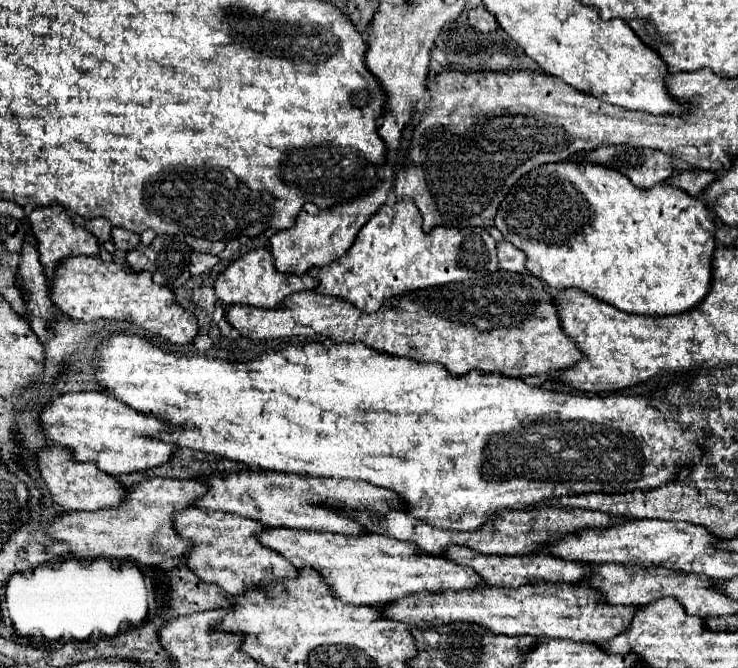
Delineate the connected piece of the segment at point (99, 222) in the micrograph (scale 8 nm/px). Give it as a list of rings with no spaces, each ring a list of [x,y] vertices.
[[[88,219],[88,221],[86,221],[86,229],[88,229],[90,233],[94,233],[100,243],[112,239],[112,237],[110,237],[112,225],[110,225],[106,219]]]

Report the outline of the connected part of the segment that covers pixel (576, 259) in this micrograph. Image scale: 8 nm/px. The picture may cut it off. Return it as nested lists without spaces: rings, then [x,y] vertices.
[[[560,161],[560,163],[540,165],[532,171],[528,171],[506,193],[504,201],[498,207],[498,213],[494,217],[494,225],[504,235],[506,241],[510,241],[514,247],[524,251],[526,269],[534,277],[546,281],[548,287],[558,289],[558,291],[568,289],[568,287],[582,289],[582,291],[598,297],[600,301],[606,301],[612,307],[618,307],[620,311],[626,311],[626,313],[656,315],[658,317],[658,315],[676,315],[676,313],[690,311],[708,293],[708,285],[710,285],[710,279],[712,279],[712,253],[714,253],[714,231],[716,231],[716,227],[714,227],[712,215],[708,213],[704,203],[696,197],[686,195],[686,191],[682,191],[682,189],[678,189],[670,183],[660,183],[660,185],[654,185],[654,187],[648,187],[648,189],[640,189],[640,187],[632,185],[632,181],[626,175],[622,175],[614,169],[608,169],[604,165],[598,165],[598,163],[580,163],[580,165],[576,165],[574,161]]]

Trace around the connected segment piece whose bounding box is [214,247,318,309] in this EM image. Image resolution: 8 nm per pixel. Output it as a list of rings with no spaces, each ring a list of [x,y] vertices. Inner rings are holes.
[[[268,247],[262,249],[252,249],[246,255],[238,257],[234,263],[230,263],[216,279],[216,297],[220,299],[222,305],[252,305],[252,307],[262,307],[262,309],[274,309],[280,305],[280,301],[294,291],[306,291],[306,289],[316,289],[318,281],[306,273],[302,275],[284,275],[276,271],[274,267],[274,257]]]

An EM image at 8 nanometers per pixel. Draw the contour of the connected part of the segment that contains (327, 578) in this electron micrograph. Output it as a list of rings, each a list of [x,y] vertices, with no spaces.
[[[262,529],[256,537],[264,547],[286,557],[294,567],[298,567],[298,561],[308,563],[314,571],[318,571],[336,599],[352,605],[382,607],[412,593],[438,593],[446,589],[462,591],[482,585],[470,567],[456,565],[440,555],[424,555],[414,547],[412,541],[398,541],[394,537],[370,531],[360,535],[344,535],[306,529]]]

